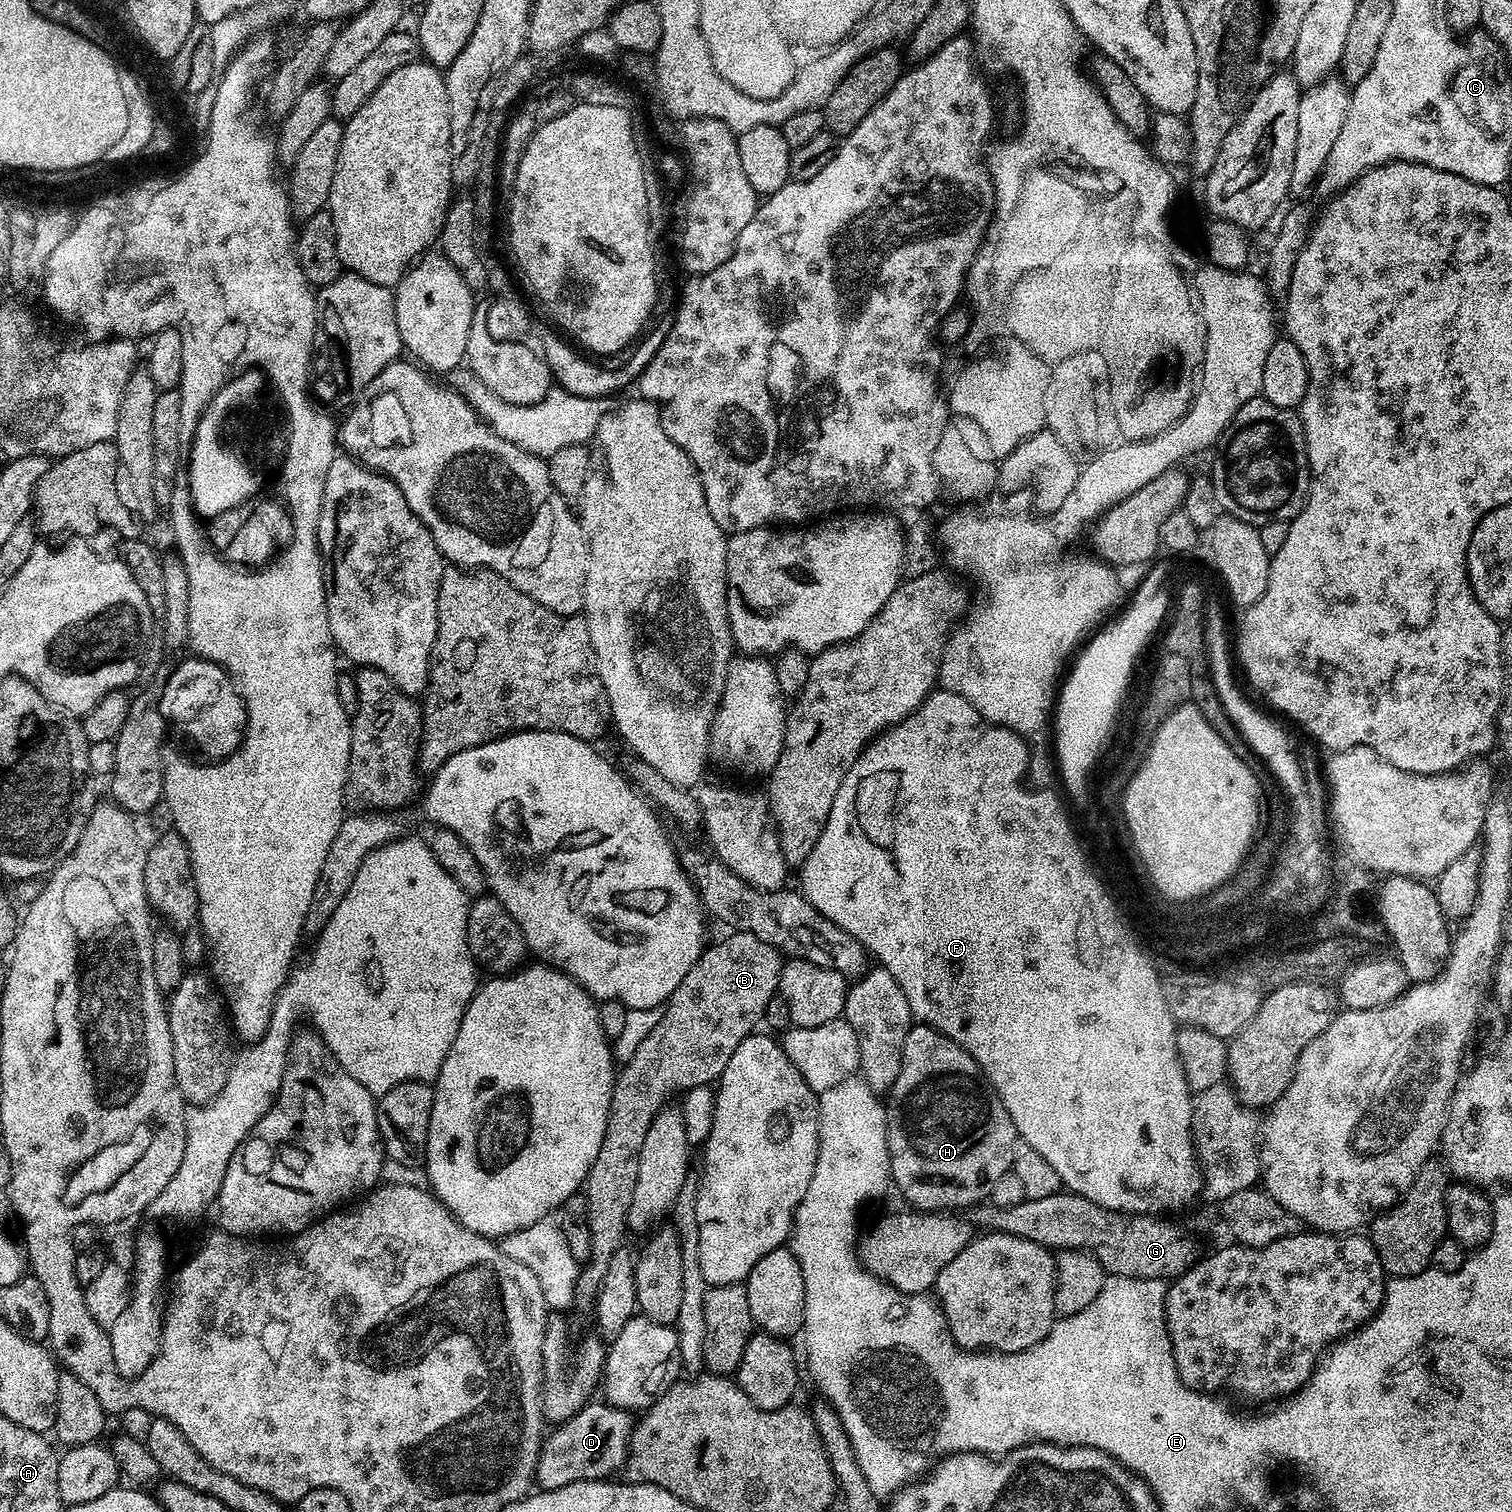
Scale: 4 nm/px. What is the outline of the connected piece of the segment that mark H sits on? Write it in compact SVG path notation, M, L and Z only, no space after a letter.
M923 1022L913 1023L902 1050L902 1070L886 1100L888 1114L888 1153L892 1163L891 1183L921 1212L944 1212L968 1208L984 1200L996 1183L1012 1171L1018 1143L1016 1127L984 1072L948 1036Z

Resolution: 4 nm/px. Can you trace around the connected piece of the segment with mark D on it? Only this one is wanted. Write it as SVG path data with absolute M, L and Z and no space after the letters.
M590 1402L565 1424L553 1427L552 1433L543 1437L540 1457L536 1463L535 1483L543 1491L570 1486L575 1480L605 1480L611 1472L619 1473L628 1459L628 1437L632 1434L634 1420L625 1409L613 1408L607 1402Z

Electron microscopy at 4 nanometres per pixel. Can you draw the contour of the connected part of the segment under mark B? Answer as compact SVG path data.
M733 931L729 933L728 938L720 941L718 944L709 945L704 952L701 953L698 962L691 968L690 973L686 974L682 982L679 983L677 990L668 1000L668 1003L663 1005L664 1013L662 1018L654 1030L650 1030L650 1034L646 1034L646 1038L642 1042L642 1046L638 1046L638 1050L634 1050L634 1054L628 1060L623 1061L624 1068L615 1073L614 1083L612 1085L612 1101L610 1102L610 1114L606 1122L606 1134L602 1138L602 1150L598 1150L598 1158L594 1158L594 1166L590 1166L590 1174L588 1179L584 1181L582 1194L586 1198L586 1206L588 1207L588 1225L590 1226L590 1248L592 1258L587 1261L580 1269L580 1277L576 1279L576 1295L582 1301L591 1301L596 1293L600 1291L600 1283L603 1276L606 1274L606 1262L610 1262L610 1258L614 1258L614 1254L619 1248L625 1247L624 1232L629 1231L628 1227L628 1211L630 1210L630 1201L634 1198L634 1182L638 1182L638 1158L642 1154L642 1142L646 1139L646 1130L650 1130L650 1122L654 1122L656 1115L663 1110L669 1103L668 1100L672 1095L683 1094L688 1089L694 1086L702 1086L703 1084L712 1086L719 1081L722 1073L726 1070L726 1062L730 1062L730 1054L734 1054L734 1050L738 1050L738 1046L746 1037L753 1035L753 1032L758 1024L763 1021L766 1005L770 1002L770 998L777 995L780 987L780 970L782 967L782 953L780 949L770 946L766 942L762 942L762 938L758 938L749 932Z

